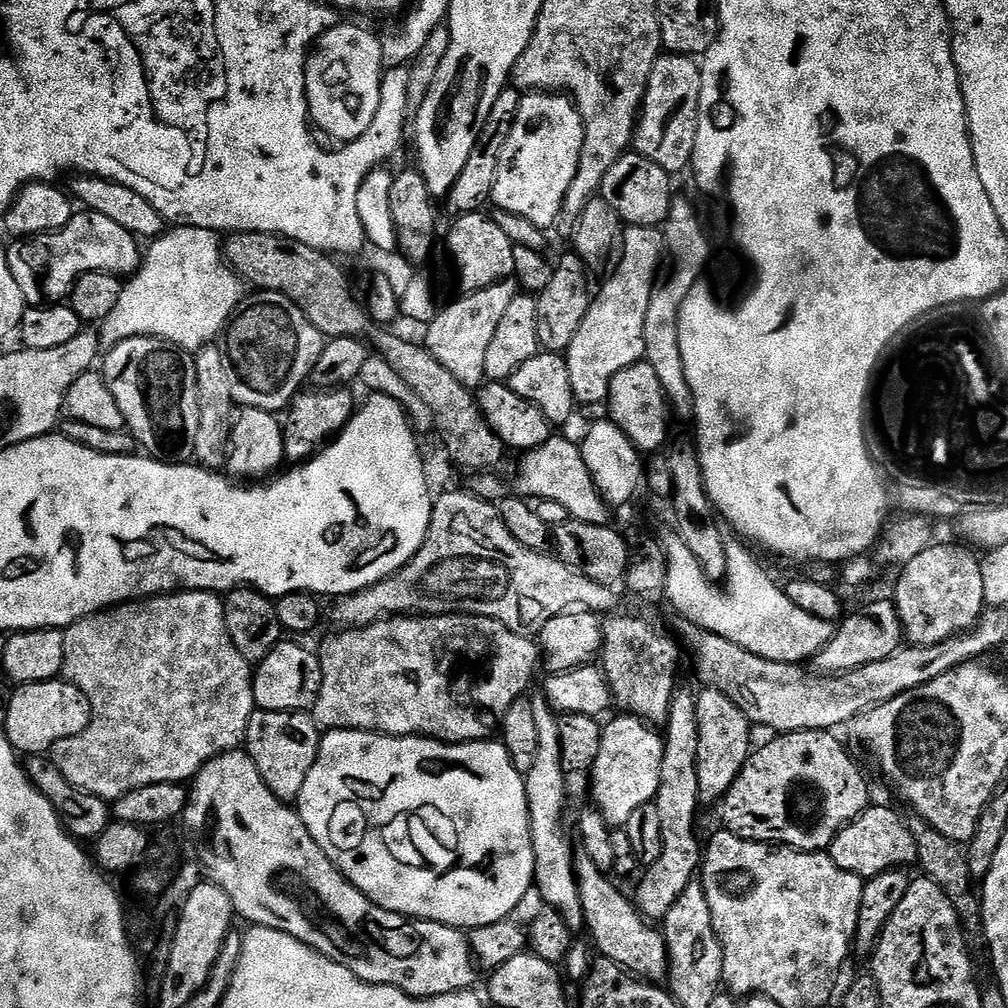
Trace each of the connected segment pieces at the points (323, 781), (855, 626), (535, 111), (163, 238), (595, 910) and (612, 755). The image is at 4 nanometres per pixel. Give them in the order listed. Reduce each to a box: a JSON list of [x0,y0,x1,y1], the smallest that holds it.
[[298,730,534,930],[814,599,905,676],[491,90,584,229],[100,226,245,354],[574,850,668,982],[590,715,664,829]]

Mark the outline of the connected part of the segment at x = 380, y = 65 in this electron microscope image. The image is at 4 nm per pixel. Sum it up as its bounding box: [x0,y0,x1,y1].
[306,22,385,142]

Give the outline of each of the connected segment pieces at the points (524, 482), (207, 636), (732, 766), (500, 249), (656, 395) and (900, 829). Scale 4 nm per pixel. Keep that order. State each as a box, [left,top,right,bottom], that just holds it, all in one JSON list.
[[516,434,610,524],[51,592,257,802],[696,687,753,805],[448,211,514,293],[607,362,670,454],[826,806,919,881]]

